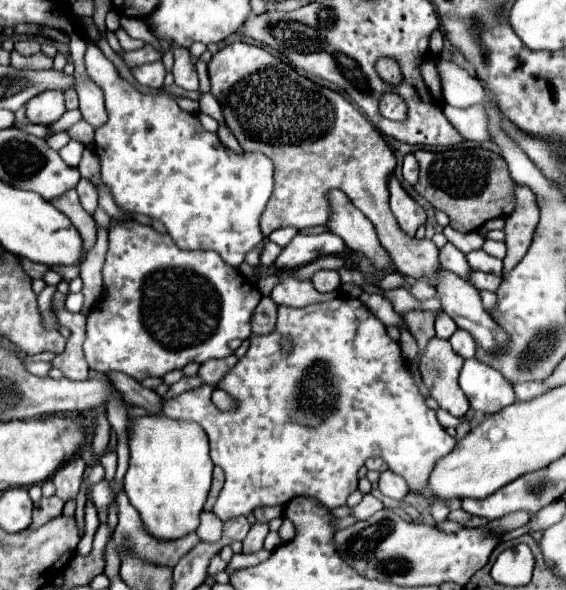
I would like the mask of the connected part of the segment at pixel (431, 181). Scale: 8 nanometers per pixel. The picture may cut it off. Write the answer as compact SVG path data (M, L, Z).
M459 144L445 150L417 150L415 152L421 174L415 190L433 204L447 212L451 218L451 228L459 232L473 232L481 228L491 218L509 216L515 210L515 196L513 196L513 180L507 170L507 162L479 144Z

